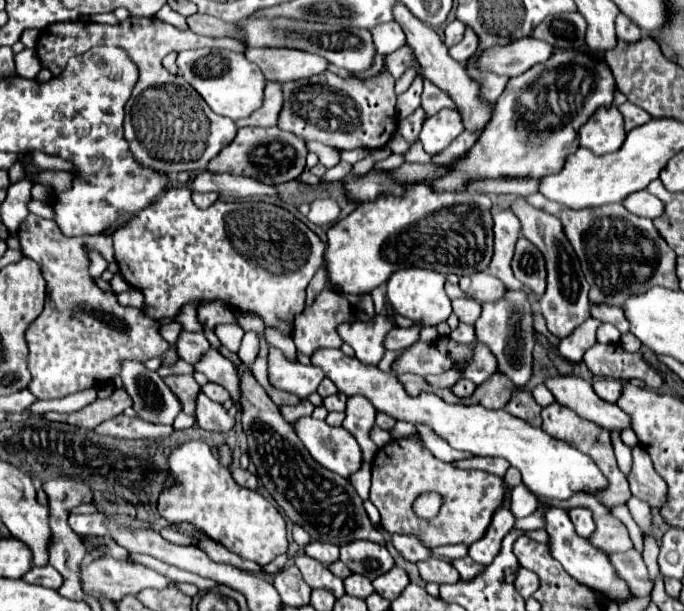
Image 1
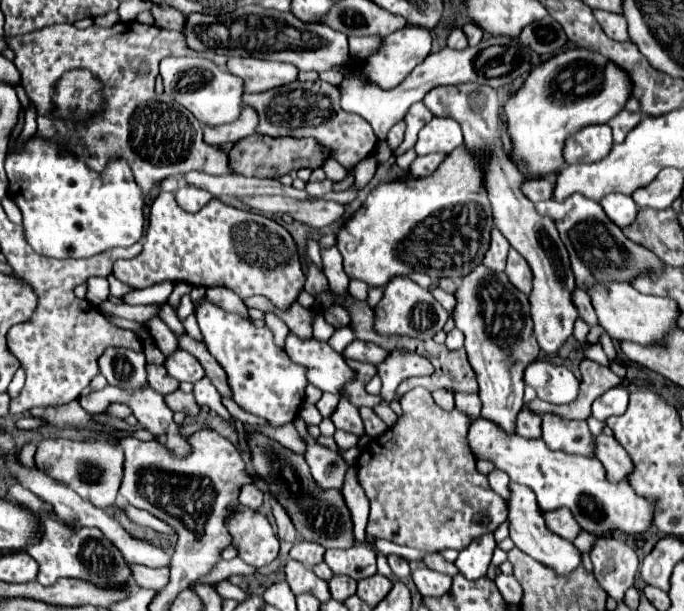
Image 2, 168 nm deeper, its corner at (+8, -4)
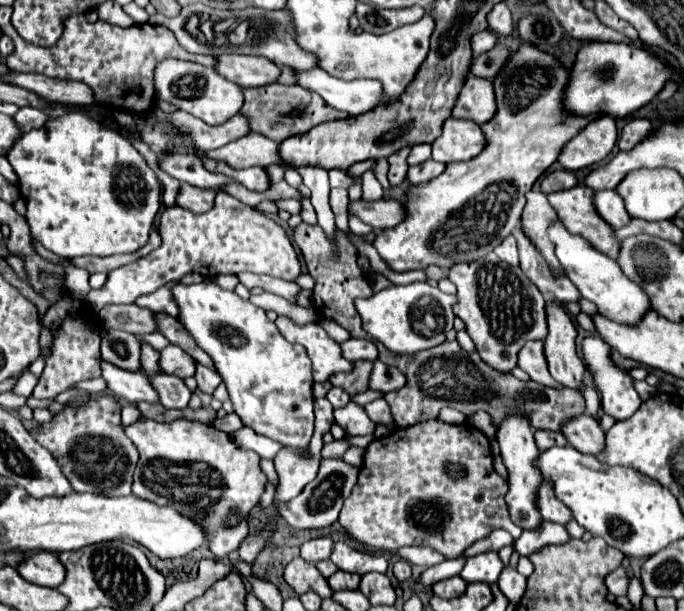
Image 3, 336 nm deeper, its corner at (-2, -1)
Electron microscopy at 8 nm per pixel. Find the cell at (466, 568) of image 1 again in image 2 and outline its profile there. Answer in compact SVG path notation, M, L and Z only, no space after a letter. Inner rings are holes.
M427 553L423 559L421 559L421 563L425 565L425 567L429 567L429 569L433 569L433 571L439 571L439 573L445 573L445 575L449 575L449 577L455 577L459 571L457 571L457 567L453 565L453 563L449 563L449 561L445 561L439 553Z

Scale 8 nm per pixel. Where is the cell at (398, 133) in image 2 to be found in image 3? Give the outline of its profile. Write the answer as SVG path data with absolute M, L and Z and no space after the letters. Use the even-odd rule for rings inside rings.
M403 148L403 152L395 152L395 156L389 156L387 160L389 160L389 164L391 164L391 168L389 168L389 182L391 184L401 184L403 182L403 178L405 178L405 174L407 174L407 154L409 154L409 150L411 148Z

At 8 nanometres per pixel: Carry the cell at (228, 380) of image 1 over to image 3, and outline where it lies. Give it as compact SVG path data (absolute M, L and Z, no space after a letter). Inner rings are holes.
M169 344L165 350L161 350L161 360L159 360L161 368L165 374L171 374L171 376L179 376L179 378L189 378L189 376L195 376L195 360L183 352L179 346L175 344Z

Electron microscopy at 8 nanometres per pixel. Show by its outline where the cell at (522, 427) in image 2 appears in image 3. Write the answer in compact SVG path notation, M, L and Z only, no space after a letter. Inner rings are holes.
M535 430L535 442L541 452L551 446L565 446L567 444L567 440L561 432L547 432L547 430Z

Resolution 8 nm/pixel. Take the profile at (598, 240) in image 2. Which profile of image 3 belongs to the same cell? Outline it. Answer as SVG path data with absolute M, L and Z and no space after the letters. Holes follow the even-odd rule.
M577 184L569 190L553 192L547 198L569 232L583 236L589 244L595 244L599 252L617 260L621 242L615 240L615 228L611 228L611 224L599 216L593 204L593 194L595 192L591 188Z

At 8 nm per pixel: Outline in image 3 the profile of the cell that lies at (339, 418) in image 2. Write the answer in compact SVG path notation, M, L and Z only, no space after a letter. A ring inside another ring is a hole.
M349 402L345 408L335 410L335 422L347 434L353 434L353 436L373 436L375 432L375 422L371 422L365 408L355 402Z

